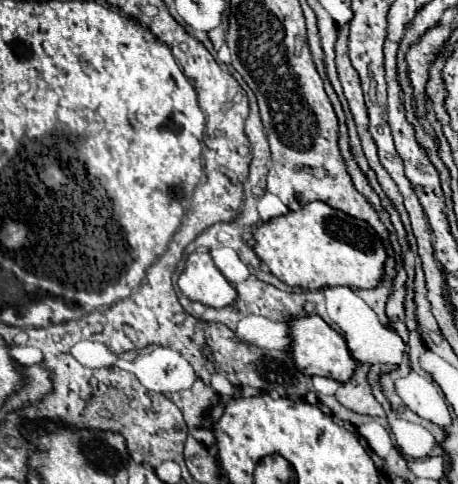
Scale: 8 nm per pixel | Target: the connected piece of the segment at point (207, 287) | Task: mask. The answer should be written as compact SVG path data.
M206 249L190 253L178 285L188 299L208 307L226 307L236 301L234 285L218 271Z

